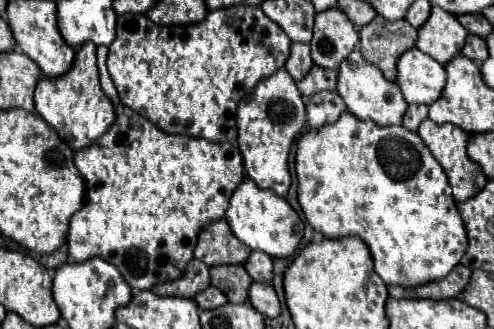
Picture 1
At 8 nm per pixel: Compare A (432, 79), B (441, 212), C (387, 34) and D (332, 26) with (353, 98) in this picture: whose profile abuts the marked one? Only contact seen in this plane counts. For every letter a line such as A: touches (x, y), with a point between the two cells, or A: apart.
A: touches (400, 91)
B: touches (371, 120)
C: touches (374, 65)
D: touches (346, 56)

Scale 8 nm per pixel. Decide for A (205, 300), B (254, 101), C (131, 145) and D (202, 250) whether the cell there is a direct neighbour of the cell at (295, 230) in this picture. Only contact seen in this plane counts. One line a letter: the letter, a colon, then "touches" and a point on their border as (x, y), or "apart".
A: apart
B: touches (264, 188)
C: touches (231, 195)
D: touches (235, 235)

